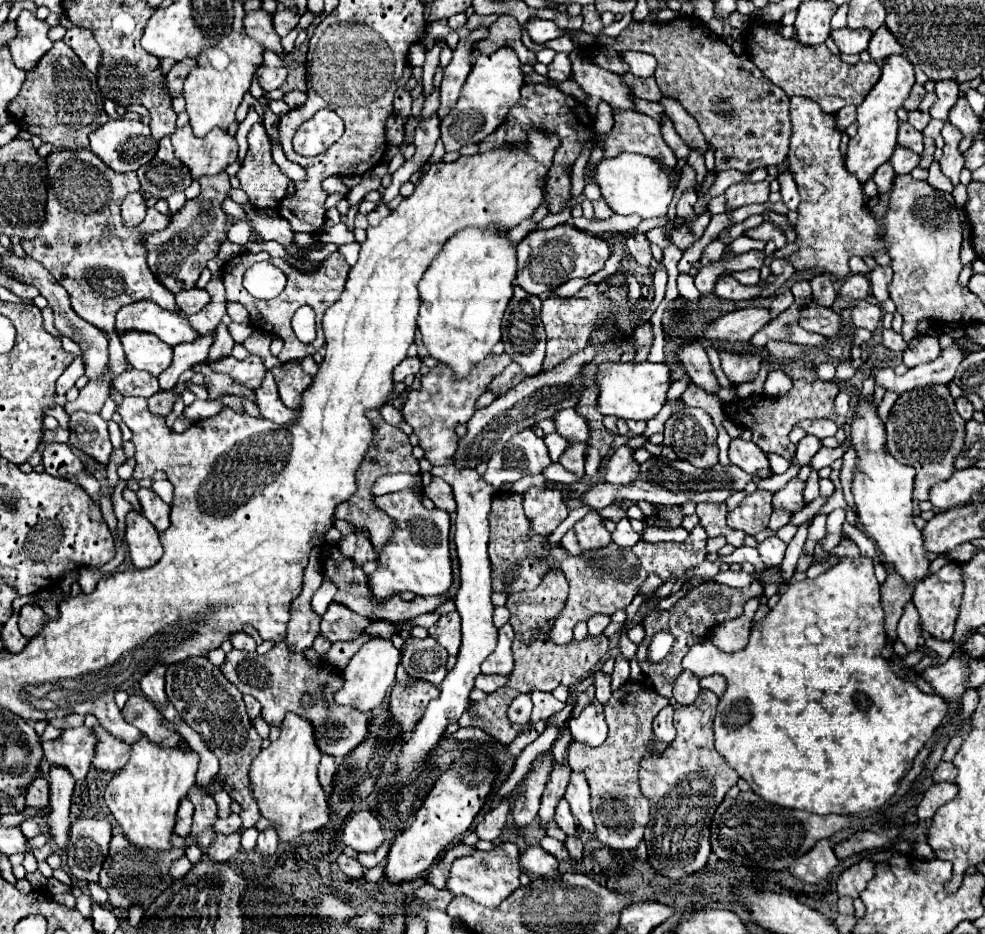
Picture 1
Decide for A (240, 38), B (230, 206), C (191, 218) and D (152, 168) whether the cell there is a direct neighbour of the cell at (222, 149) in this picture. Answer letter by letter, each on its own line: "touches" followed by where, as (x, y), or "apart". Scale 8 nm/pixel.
A: touches (208, 133)
B: apart
C: touches (210, 175)
D: touches (180, 159)

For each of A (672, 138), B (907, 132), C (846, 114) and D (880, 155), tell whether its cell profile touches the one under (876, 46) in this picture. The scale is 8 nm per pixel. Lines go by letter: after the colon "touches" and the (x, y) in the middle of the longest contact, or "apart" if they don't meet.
A: apart
B: apart
C: apart
D: touches (891, 55)

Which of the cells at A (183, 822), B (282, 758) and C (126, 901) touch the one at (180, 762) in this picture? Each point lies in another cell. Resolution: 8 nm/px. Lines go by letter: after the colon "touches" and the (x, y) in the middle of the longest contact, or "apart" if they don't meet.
A: touches (176, 813)
B: apart
C: touches (141, 846)

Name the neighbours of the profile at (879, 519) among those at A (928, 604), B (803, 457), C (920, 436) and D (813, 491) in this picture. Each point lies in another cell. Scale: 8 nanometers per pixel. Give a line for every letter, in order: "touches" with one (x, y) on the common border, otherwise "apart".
A: touches (920, 581)
B: apart
C: touches (900, 461)
D: apart

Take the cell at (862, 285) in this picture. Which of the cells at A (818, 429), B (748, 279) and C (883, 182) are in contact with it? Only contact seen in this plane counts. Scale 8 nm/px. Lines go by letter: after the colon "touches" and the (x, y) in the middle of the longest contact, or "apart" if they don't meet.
A: apart
B: apart
C: apart

